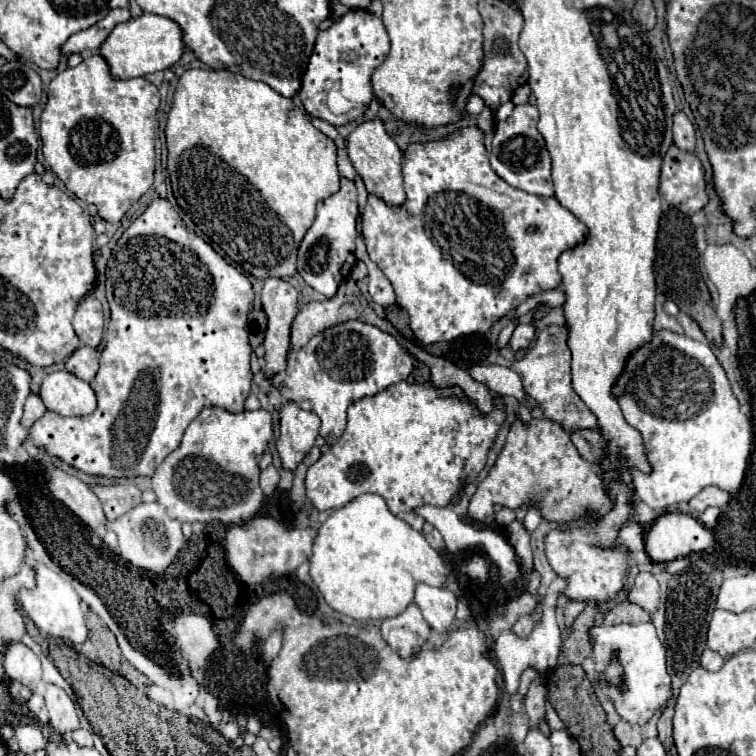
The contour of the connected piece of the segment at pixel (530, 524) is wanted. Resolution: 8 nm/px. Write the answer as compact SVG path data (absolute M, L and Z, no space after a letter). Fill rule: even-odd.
M533 505L525 515L525 527L527 527L527 531L533 531L539 523L541 523L541 509L537 505Z

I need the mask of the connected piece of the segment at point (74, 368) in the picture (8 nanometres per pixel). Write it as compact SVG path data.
M83 345L65 361L65 369L83 381L91 381L99 369L99 353Z

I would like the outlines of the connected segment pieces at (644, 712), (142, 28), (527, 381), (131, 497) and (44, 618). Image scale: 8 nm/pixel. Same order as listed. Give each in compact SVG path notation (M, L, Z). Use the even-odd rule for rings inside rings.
M639 623L639 625L601 625L601 627L593 627L591 629L591 639L595 643L595 651L593 651L593 659L597 665L597 683L599 683L599 691L615 705L617 713L629 721L629 723L647 723L653 713L661 707L667 705L669 697L671 697L671 677L667 673L667 657L665 657L665 647L659 641L653 623ZM611 653L619 653L619 661L625 667L625 681L623 681L623 689L605 685L601 681L601 673L603 669L609 665L611 661Z
M143 13L131 19L129 23L119 23L105 39L99 53L107 59L113 77L131 79L131 77L143 77L171 67L181 59L183 47L185 47L183 31L173 19L153 15L153 13Z
M551 325L537 333L537 339L531 347L531 351L523 357L511 363L511 371L515 371L525 387L525 393L545 411L547 419L559 423L567 433L573 429L597 429L595 415L585 407L585 403L575 397L575 391L571 387L571 353L567 347L567 327Z
M117 483L117 485L91 485L93 493L99 497L105 517L109 521L119 519L125 511L133 509L141 503L141 489L133 483Z
M35 565L37 571L37 585L31 591L21 591L19 601L29 615L29 619L37 625L41 633L47 633L49 637L59 637L59 639L69 639L71 643L85 643L89 629L85 623L85 613L81 607L81 599L75 593L73 585L61 579L55 571L51 571L45 565Z

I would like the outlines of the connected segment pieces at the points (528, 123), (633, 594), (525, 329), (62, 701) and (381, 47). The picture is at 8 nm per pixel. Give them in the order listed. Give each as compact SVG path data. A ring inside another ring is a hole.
M525 103L517 105L511 117L497 123L491 149L491 167L499 177L503 177L513 187L541 197L551 197L553 195L551 157L545 147L545 139L537 131L537 119L539 119L537 107Z
M639 573L635 585L629 591L629 601L643 607L647 613L655 613L659 605L659 583L651 573Z
M517 325L517 329L513 331L513 337L509 341L511 349L513 351L527 349L531 345L531 341L535 339L535 333L537 333L537 329L533 325Z
M46 683L45 705L49 711L49 725L57 733L69 733L79 729L79 717L71 697L57 685Z
M351 9L341 19L337 19L327 31L319 31L307 71L301 81L299 99L307 113L325 119L337 127L356 120L363 115L373 99L371 73L387 59L389 53L389 35L379 17L367 9ZM339 90L343 97L357 108L345 114L334 114L327 107L327 93Z

